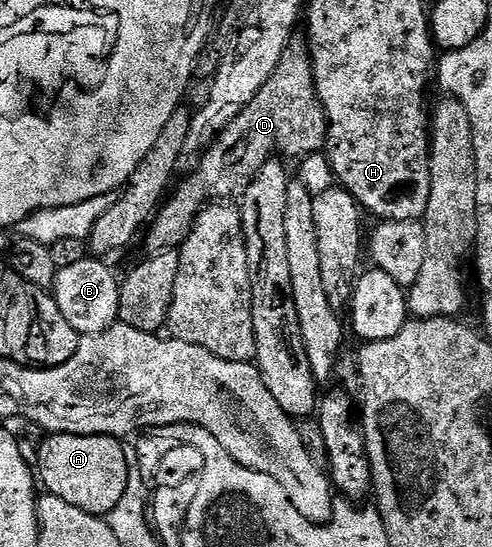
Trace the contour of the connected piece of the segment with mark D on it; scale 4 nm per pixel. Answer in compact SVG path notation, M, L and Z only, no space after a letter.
M301 36L296 37L294 42L299 45L299 60L293 60L291 44L287 45L264 87L200 157L197 169L190 173L187 182L178 186L167 207L164 210L162 207L154 215L145 230L148 255L178 250L189 236L204 205L241 198L262 166L272 159L271 152L277 150L297 160L324 151L327 114L316 96L309 46Z

